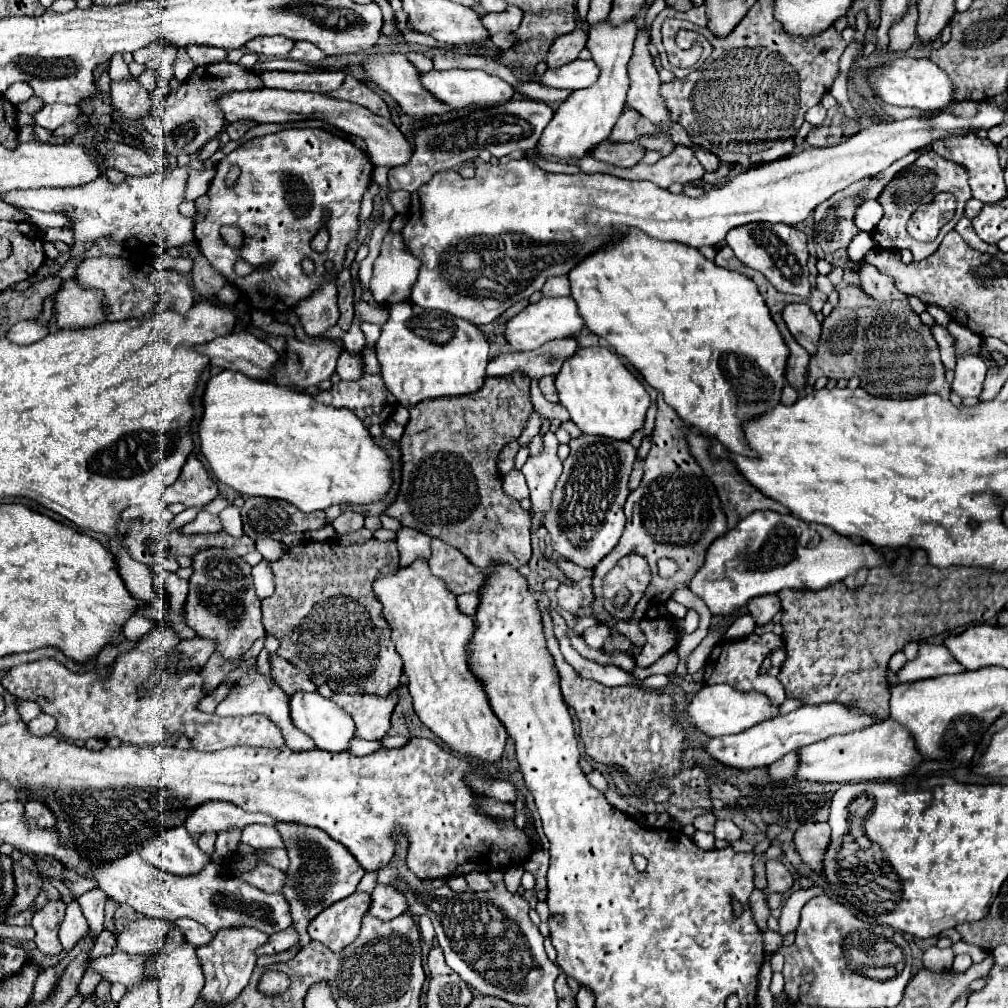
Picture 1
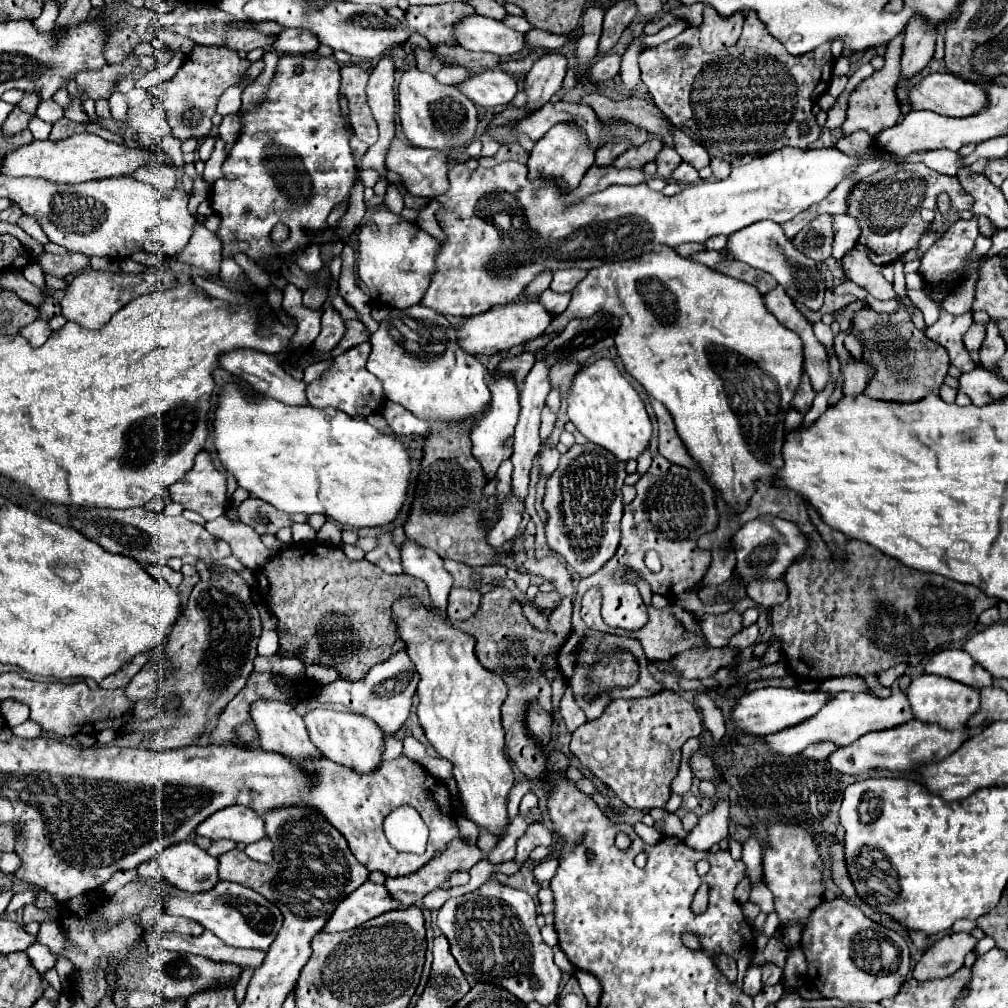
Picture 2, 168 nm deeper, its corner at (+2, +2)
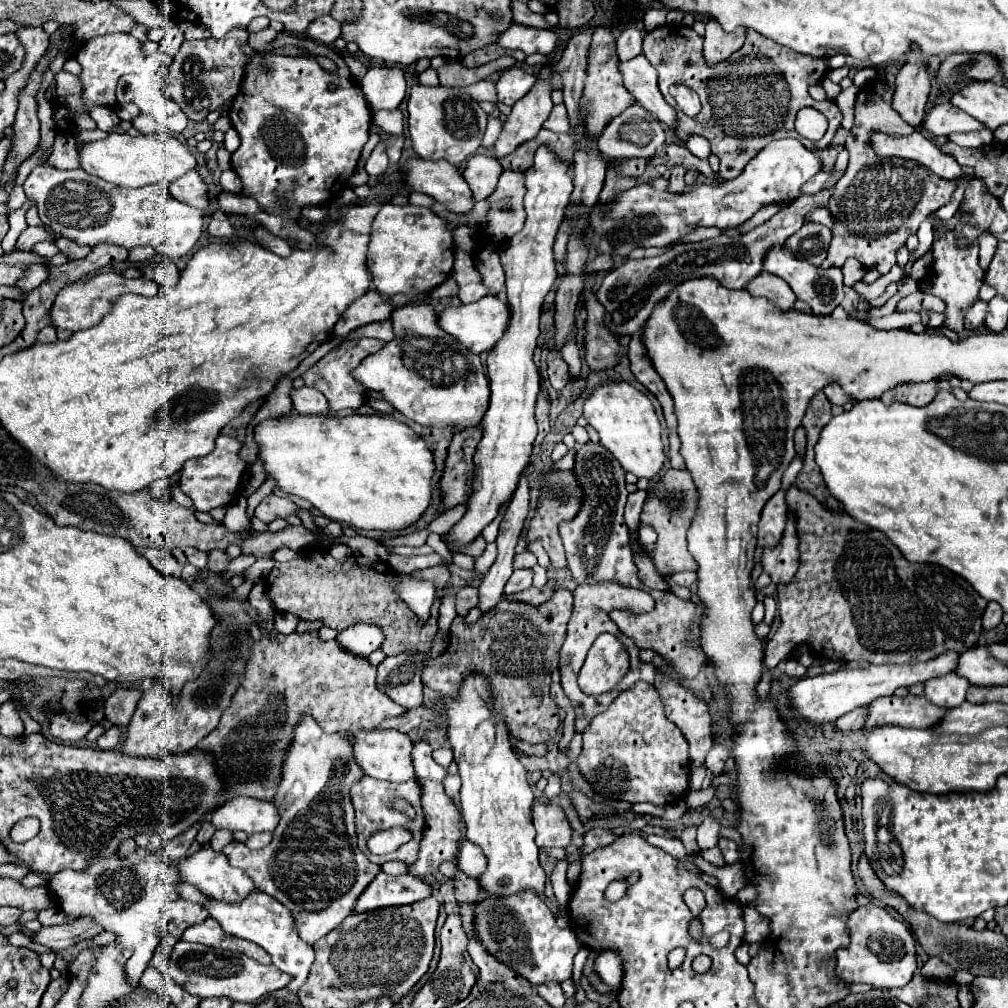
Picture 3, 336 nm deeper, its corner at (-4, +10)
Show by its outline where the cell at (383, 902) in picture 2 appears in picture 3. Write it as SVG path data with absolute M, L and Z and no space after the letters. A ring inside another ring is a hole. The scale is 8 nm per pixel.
M380 872L374 882L364 890L364 894L356 902L354 914L384 908L384 906L402 906L424 900L432 894L432 886L422 878L414 878L412 874L390 876Z

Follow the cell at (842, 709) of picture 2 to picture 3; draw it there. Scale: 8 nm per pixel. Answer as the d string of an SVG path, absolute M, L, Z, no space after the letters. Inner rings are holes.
M908 694L906 698L886 696L870 704L870 716L864 730L874 730L884 724L904 726L904 728L932 728L936 726L948 710L934 706L924 696L918 698Z

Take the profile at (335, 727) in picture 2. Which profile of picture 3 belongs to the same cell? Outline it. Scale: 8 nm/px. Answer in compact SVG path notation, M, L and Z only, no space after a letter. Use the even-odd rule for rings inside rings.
M368 730L368 732L356 732L354 734L354 754L364 770L366 776L378 778L378 780L388 780L388 782L408 782L414 780L414 766L412 766L412 746L414 742L410 740L408 734L400 734L396 730Z

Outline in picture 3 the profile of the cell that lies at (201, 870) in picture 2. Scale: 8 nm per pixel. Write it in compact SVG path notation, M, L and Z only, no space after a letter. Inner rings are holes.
M202 848L178 864L182 880L200 888L208 898L222 902L242 902L256 886L248 874L228 864L222 852Z

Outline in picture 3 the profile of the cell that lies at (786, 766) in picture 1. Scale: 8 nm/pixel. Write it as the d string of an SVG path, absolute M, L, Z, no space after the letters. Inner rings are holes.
M862 708L852 710L852 712L848 712L848 714L844 714L842 718L836 720L836 730L842 732L844 736L854 734L854 732L858 732L858 730L864 728L866 716L868 716L868 708L864 708L864 710Z

